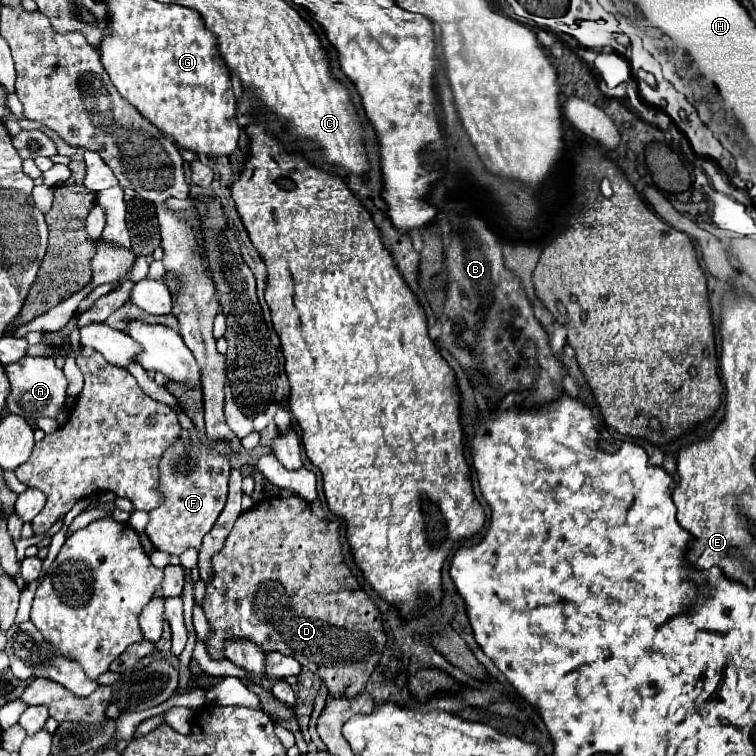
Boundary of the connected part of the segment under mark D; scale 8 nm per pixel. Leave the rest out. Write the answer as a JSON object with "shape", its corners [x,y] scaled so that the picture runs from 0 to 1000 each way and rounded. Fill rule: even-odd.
{"shape":[[[397,656],[352,659],[312,688],[294,730],[280,738],[280,751],[283,765],[272,772],[270,812],[283,831],[283,841],[278,841],[275,849],[275,865],[283,873],[296,870],[294,852],[299,841],[331,841],[349,862],[365,860],[392,870],[402,884],[431,902],[439,923],[471,921],[481,913],[495,889],[495,876],[500,881],[505,868],[511,839],[503,807],[455,746],[447,688],[423,688]]]}

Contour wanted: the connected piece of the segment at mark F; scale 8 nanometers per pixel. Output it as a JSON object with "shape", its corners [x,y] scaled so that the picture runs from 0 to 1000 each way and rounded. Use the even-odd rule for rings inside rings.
{"shape":[[[241,579],[222,593],[214,603],[212,646],[217,664],[198,677],[198,690],[193,698],[201,720],[222,733],[238,735],[249,725],[265,728],[267,712],[278,704],[286,685],[291,683],[299,653],[302,653],[302,630],[304,630],[302,606],[291,603],[283,593],[265,590],[262,585],[246,587]]]}

